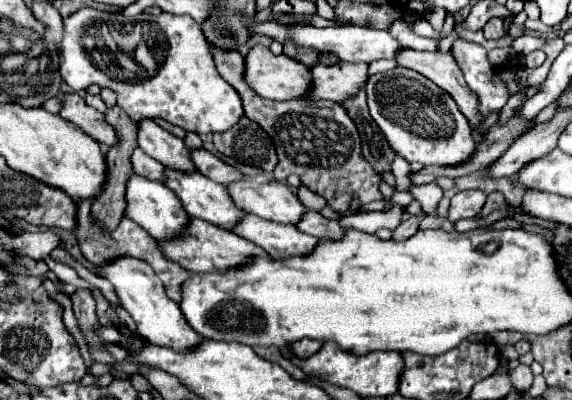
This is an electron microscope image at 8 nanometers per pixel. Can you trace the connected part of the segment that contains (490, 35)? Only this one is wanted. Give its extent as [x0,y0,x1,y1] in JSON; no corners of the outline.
[487,17,505,39]

